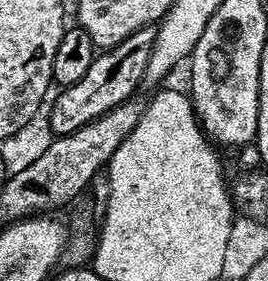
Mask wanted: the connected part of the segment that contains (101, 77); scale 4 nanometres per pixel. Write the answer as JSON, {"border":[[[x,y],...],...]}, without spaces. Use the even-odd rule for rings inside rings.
{"border":[[[154,25],[143,26],[115,46],[96,53],[89,64],[89,72],[85,72],[81,80],[58,91],[60,94],[56,96],[55,103],[47,112],[50,130],[56,137],[73,133],[85,124],[110,113],[116,107],[122,107],[130,99],[127,97],[134,92],[139,81],[144,81],[155,32]]]}

